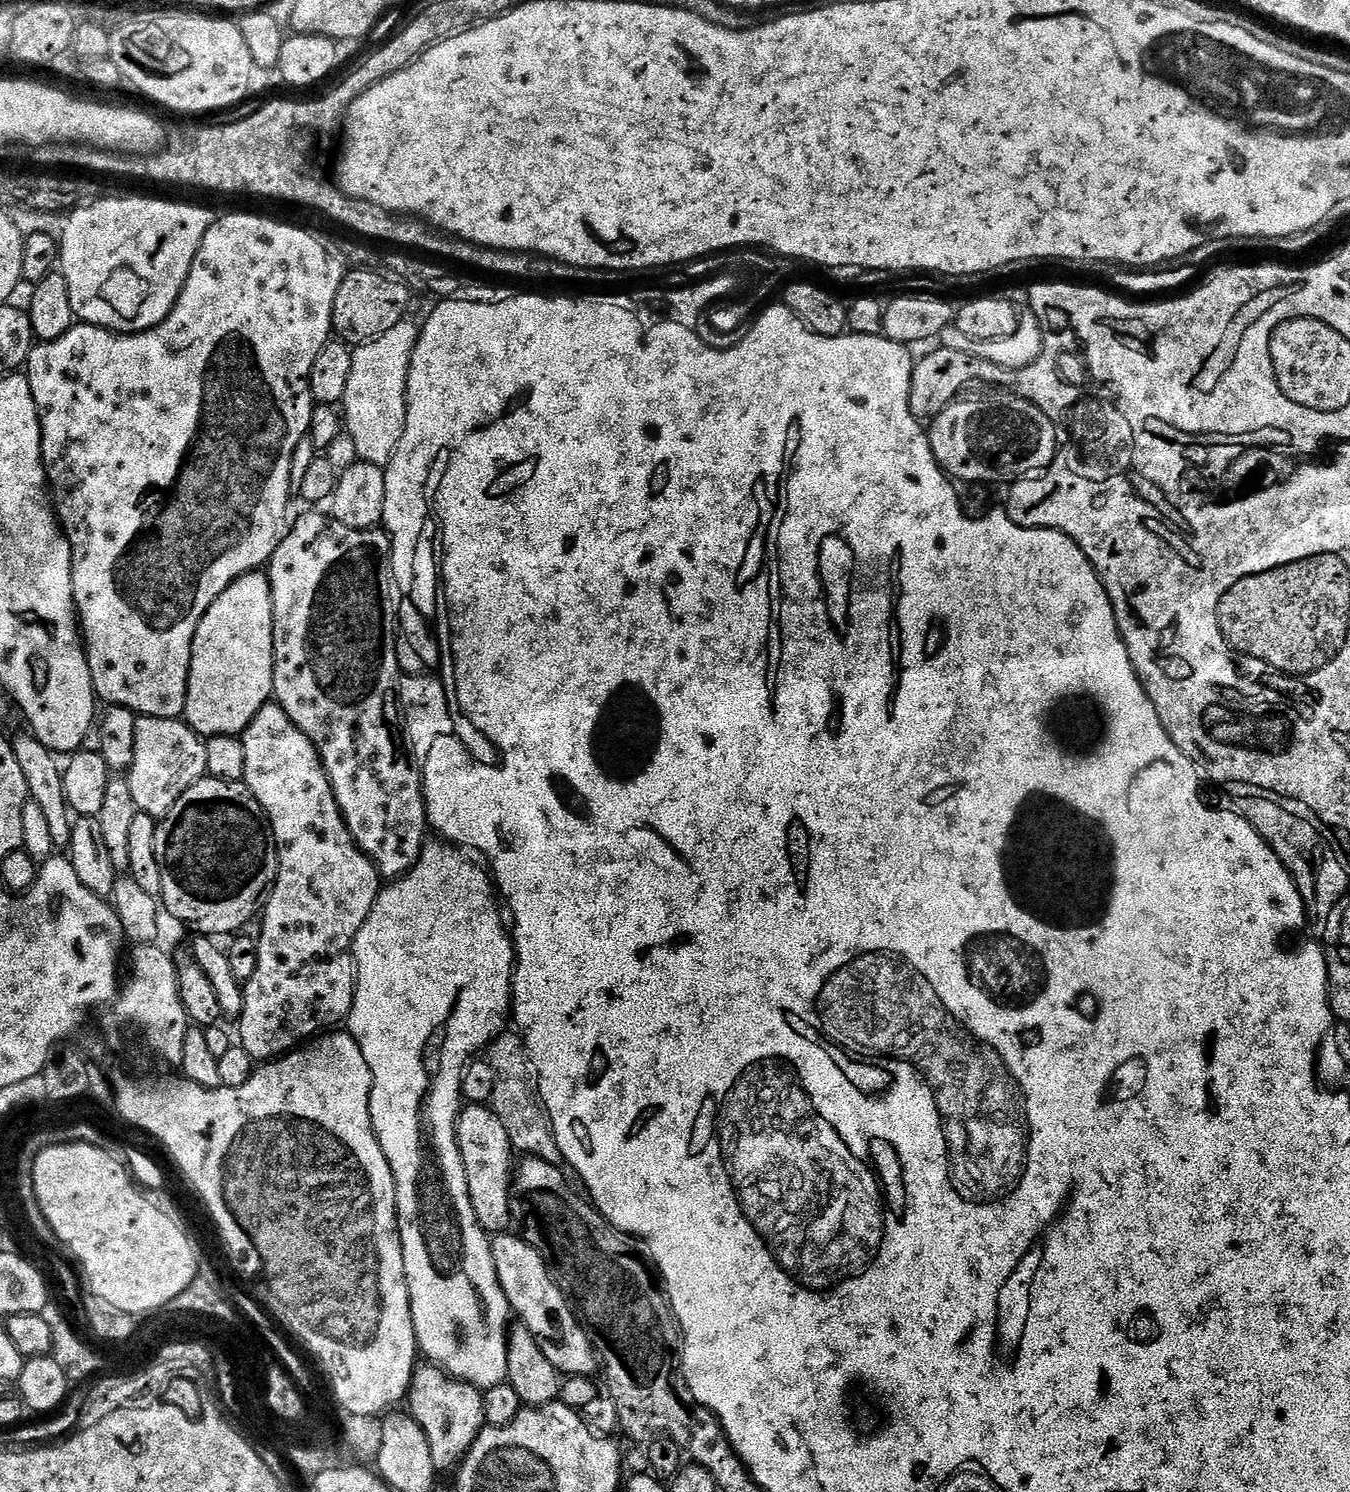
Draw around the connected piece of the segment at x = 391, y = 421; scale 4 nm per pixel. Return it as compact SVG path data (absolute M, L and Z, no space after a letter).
M405 320L370 343L359 345L352 353L342 412L347 433L354 438L359 459L365 464L387 465L405 433L409 366L415 339L416 326Z

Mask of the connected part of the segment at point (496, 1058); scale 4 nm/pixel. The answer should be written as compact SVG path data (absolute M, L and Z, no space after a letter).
M512 1030L501 1032L488 1045L486 1059L494 1070L494 1094L490 1107L494 1114L498 1114L498 1122L506 1126L506 1134L513 1149L524 1156L533 1156L551 1164L560 1164L558 1142L554 1138L548 1111L540 1103L537 1089L534 1087L534 1073L530 1067L528 1051L524 1048L524 1037Z

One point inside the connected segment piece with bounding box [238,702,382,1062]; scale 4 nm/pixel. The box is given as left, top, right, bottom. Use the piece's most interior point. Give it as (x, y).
(326, 886)

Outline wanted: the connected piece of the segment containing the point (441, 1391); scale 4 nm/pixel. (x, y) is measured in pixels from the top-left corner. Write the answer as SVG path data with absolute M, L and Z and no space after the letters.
M424 1362L417 1367L412 1374L412 1385L408 1387L406 1397L407 1407L413 1420L418 1422L420 1429L426 1434L426 1442L430 1442L430 1459L434 1461L437 1473L455 1473L458 1465L464 1461L464 1455L474 1446L478 1434L485 1428L484 1422L484 1392L468 1384L464 1380L458 1380L455 1376L449 1376L441 1368L437 1368L431 1362Z

